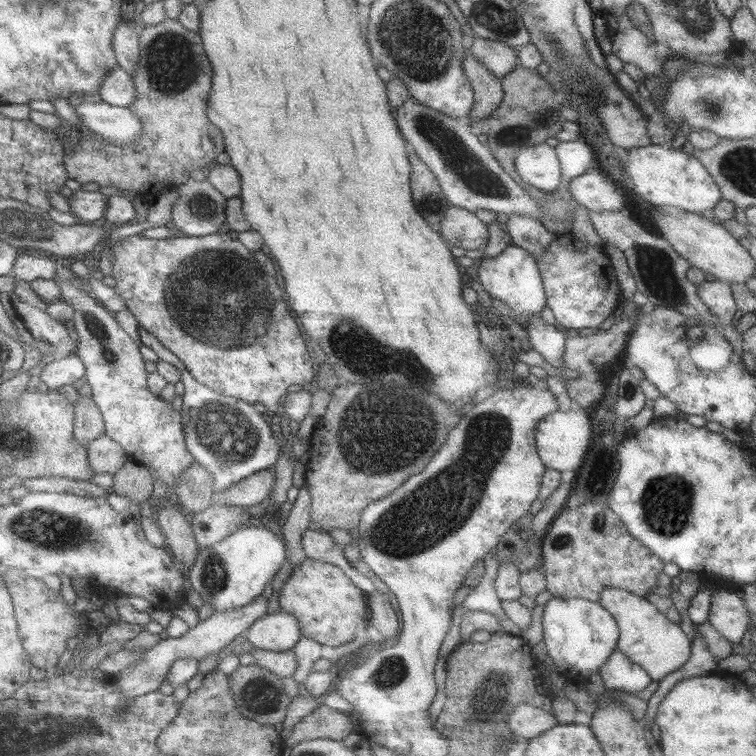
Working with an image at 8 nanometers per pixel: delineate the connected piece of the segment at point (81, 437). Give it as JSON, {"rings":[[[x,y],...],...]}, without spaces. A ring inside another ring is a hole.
{"rings":[[[81,398],[77,405],[76,440],[90,446],[101,436],[107,435],[105,414],[95,398]]]}

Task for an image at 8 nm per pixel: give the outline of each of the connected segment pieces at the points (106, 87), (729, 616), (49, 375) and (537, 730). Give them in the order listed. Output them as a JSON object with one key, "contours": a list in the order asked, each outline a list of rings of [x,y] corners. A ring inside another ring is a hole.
{"contours":[[[[122,65],[116,66],[105,78],[97,98],[114,105],[131,107],[138,100],[133,74]]],[[[718,590],[712,594],[711,604],[709,624],[728,642],[741,643],[744,634],[752,625],[744,600],[736,592]]],[[[78,354],[62,360],[55,359],[51,363],[43,365],[38,374],[38,379],[42,379],[49,390],[58,390],[86,378],[88,369],[86,363]]],[[[530,703],[521,704],[508,715],[508,726],[519,739],[536,738],[557,725],[559,722],[555,716]]]]}

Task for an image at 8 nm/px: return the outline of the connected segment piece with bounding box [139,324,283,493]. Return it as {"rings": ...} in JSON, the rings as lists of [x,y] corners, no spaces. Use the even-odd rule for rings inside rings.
{"rings":[[[142,324],[139,326],[139,335],[143,343],[150,346],[150,348],[160,356],[162,361],[175,364],[182,370],[184,382],[186,382],[186,390],[188,390],[184,412],[200,412],[200,410],[205,410],[205,412],[200,414],[184,414],[186,426],[188,426],[188,428],[186,428],[187,443],[190,452],[194,454],[197,460],[206,466],[206,468],[209,468],[210,472],[214,473],[216,477],[216,493],[233,487],[241,480],[253,477],[263,470],[270,469],[278,462],[278,458],[283,454],[282,447],[280,447],[276,436],[274,436],[272,426],[266,422],[262,413],[254,408],[254,403],[222,394],[221,391],[214,390],[212,387],[206,386],[205,383],[199,382],[196,377],[194,377],[194,374],[190,372],[186,363],[178,355],[175,355],[172,351],[167,349],[165,344],[154,333],[150,332],[150,330],[142,326]]]}

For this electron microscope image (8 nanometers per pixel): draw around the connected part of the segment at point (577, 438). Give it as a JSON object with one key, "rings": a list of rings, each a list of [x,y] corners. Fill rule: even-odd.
{"rings":[[[575,404],[568,412],[556,410],[543,416],[534,429],[535,447],[543,465],[548,469],[559,470],[560,472],[576,470],[578,466],[582,466],[588,444],[590,444],[592,438],[592,429],[589,422],[590,417],[587,409]]]}

